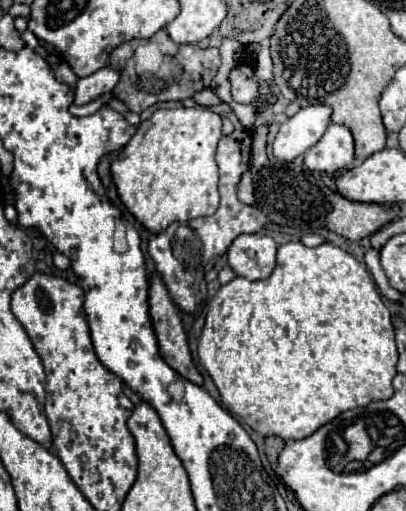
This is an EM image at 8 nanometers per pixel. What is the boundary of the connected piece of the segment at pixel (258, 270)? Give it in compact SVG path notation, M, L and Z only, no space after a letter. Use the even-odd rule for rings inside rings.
M240 234L228 248L230 268L248 280L266 280L276 264L276 242L268 234Z

